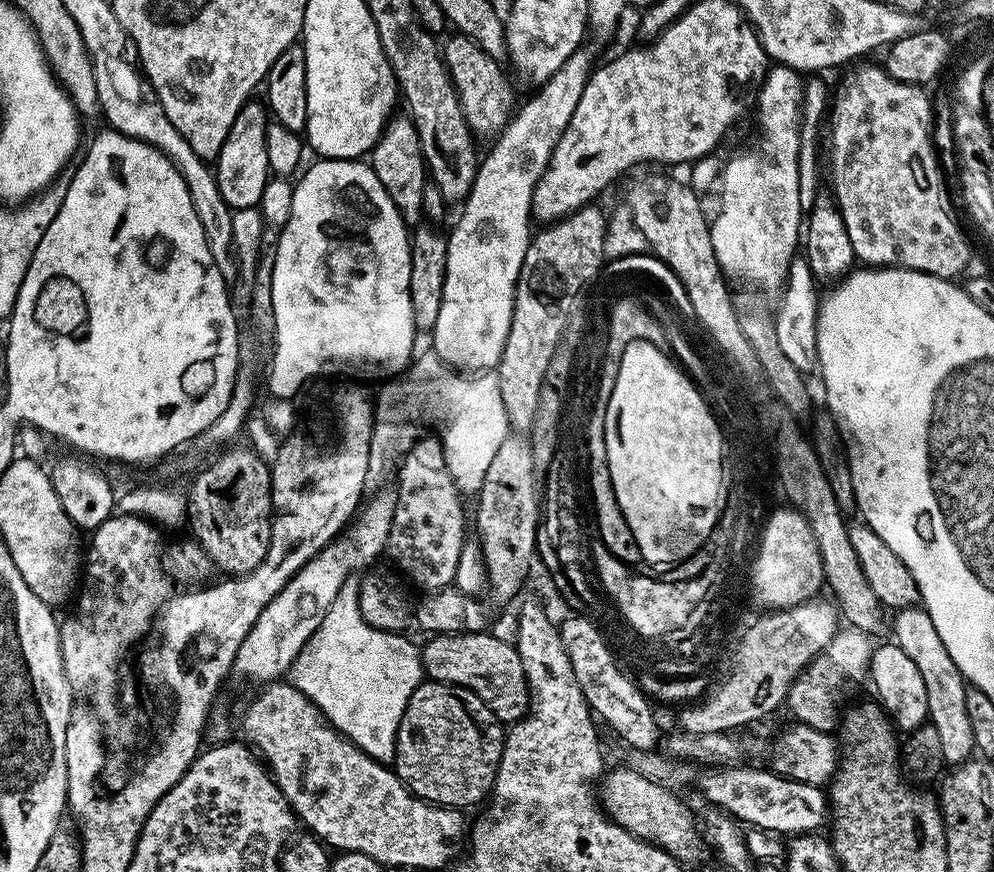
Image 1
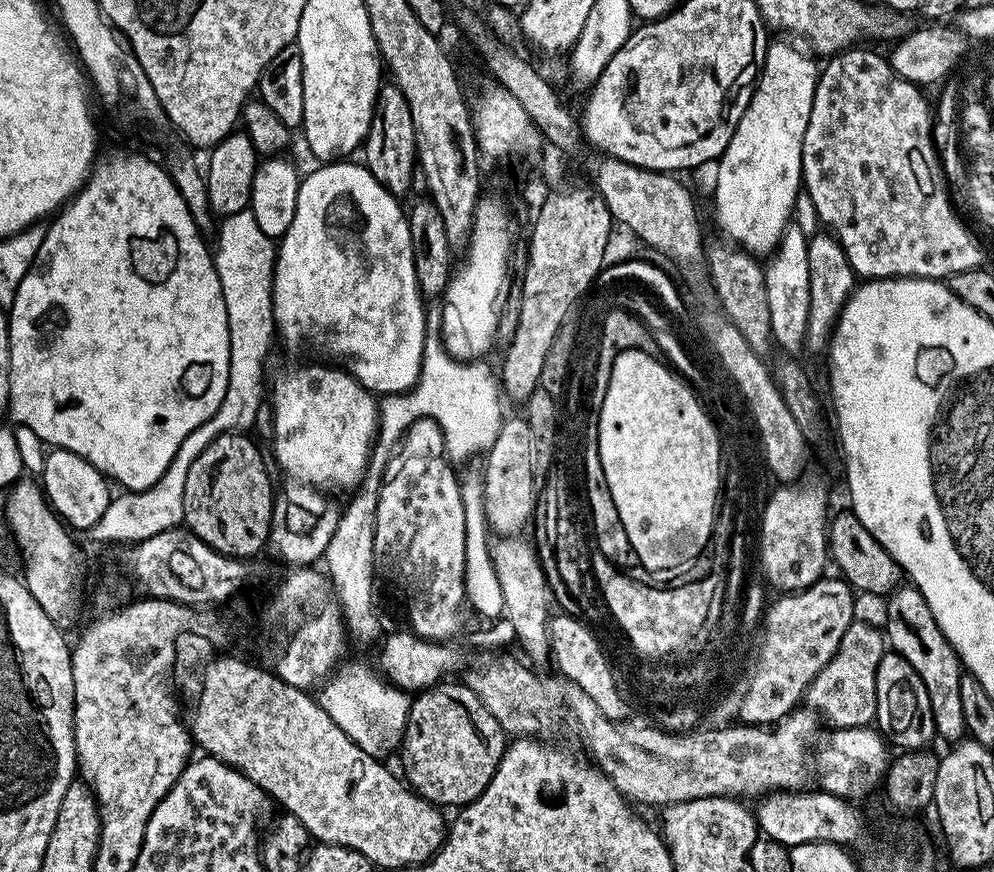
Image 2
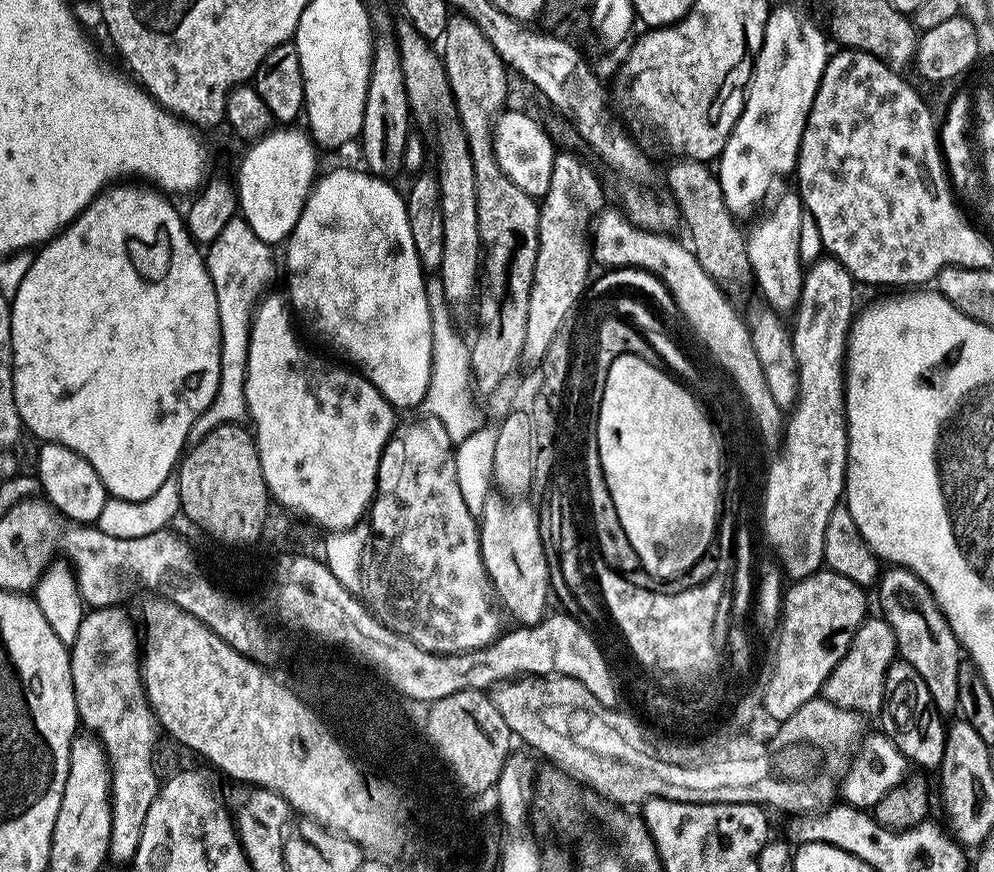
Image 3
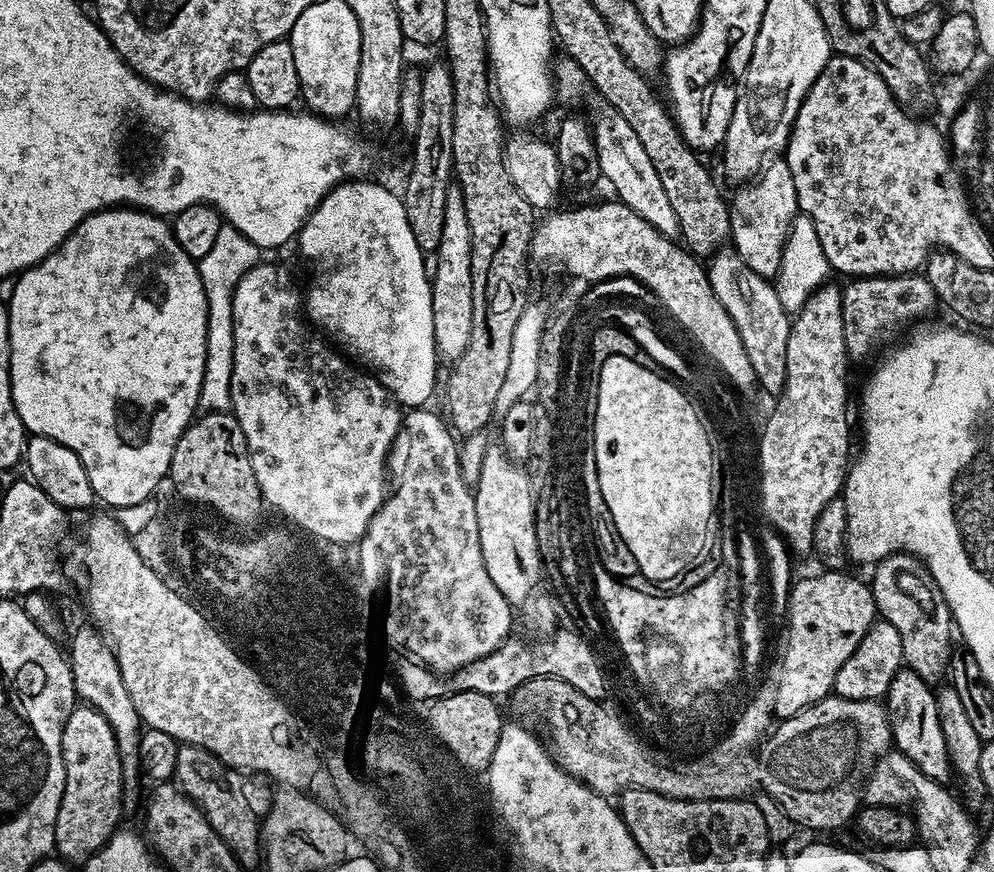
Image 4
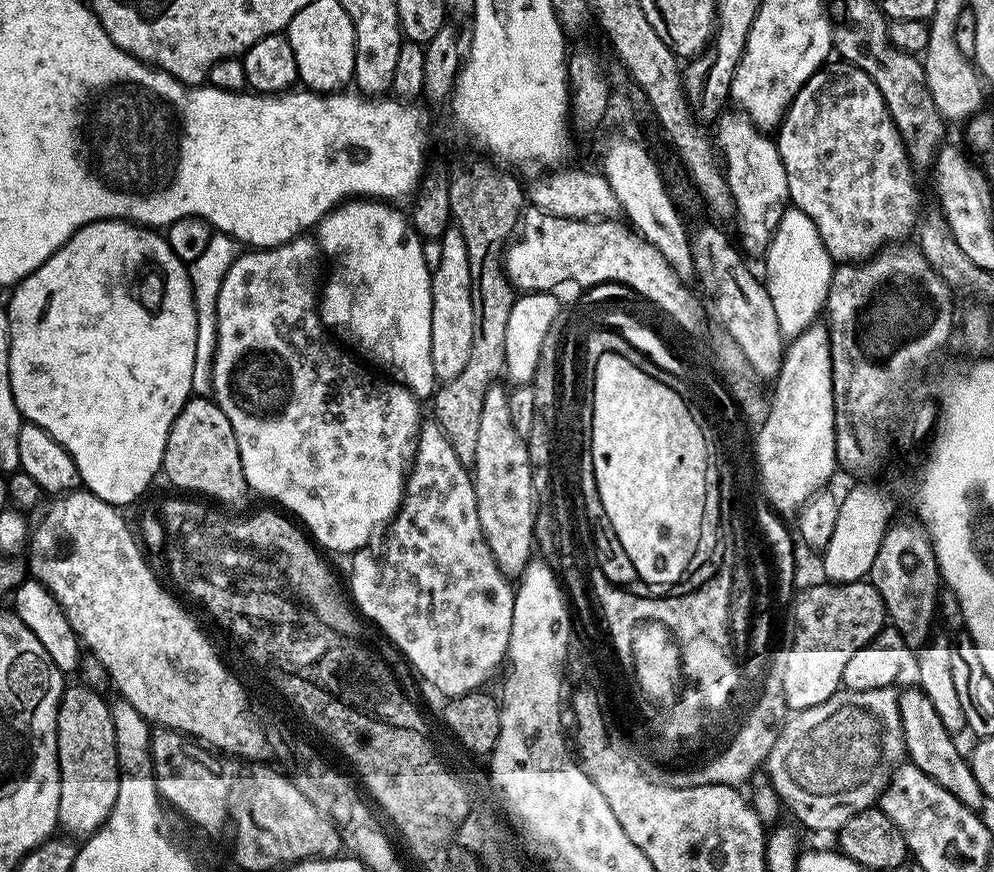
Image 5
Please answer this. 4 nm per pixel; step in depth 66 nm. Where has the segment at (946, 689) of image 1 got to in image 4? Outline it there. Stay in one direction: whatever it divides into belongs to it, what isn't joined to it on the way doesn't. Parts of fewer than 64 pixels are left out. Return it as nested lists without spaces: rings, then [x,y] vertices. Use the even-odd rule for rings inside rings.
[[[893,552],[875,565],[870,587],[879,619],[888,620],[902,640],[903,663],[915,670],[929,686],[945,679],[954,647],[952,611],[934,582],[930,570],[919,556],[911,552]]]

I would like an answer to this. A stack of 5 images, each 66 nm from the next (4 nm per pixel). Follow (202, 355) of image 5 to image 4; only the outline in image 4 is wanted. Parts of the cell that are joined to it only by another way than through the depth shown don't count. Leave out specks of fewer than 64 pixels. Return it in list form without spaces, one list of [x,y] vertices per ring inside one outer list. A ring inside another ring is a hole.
[[[229,224],[221,225],[213,247],[206,256],[197,261],[197,268],[207,292],[207,364],[203,374],[202,390],[197,407],[203,412],[227,411],[231,407],[229,398],[230,374],[233,368],[233,310],[232,291],[237,282],[262,258],[262,250]]]

